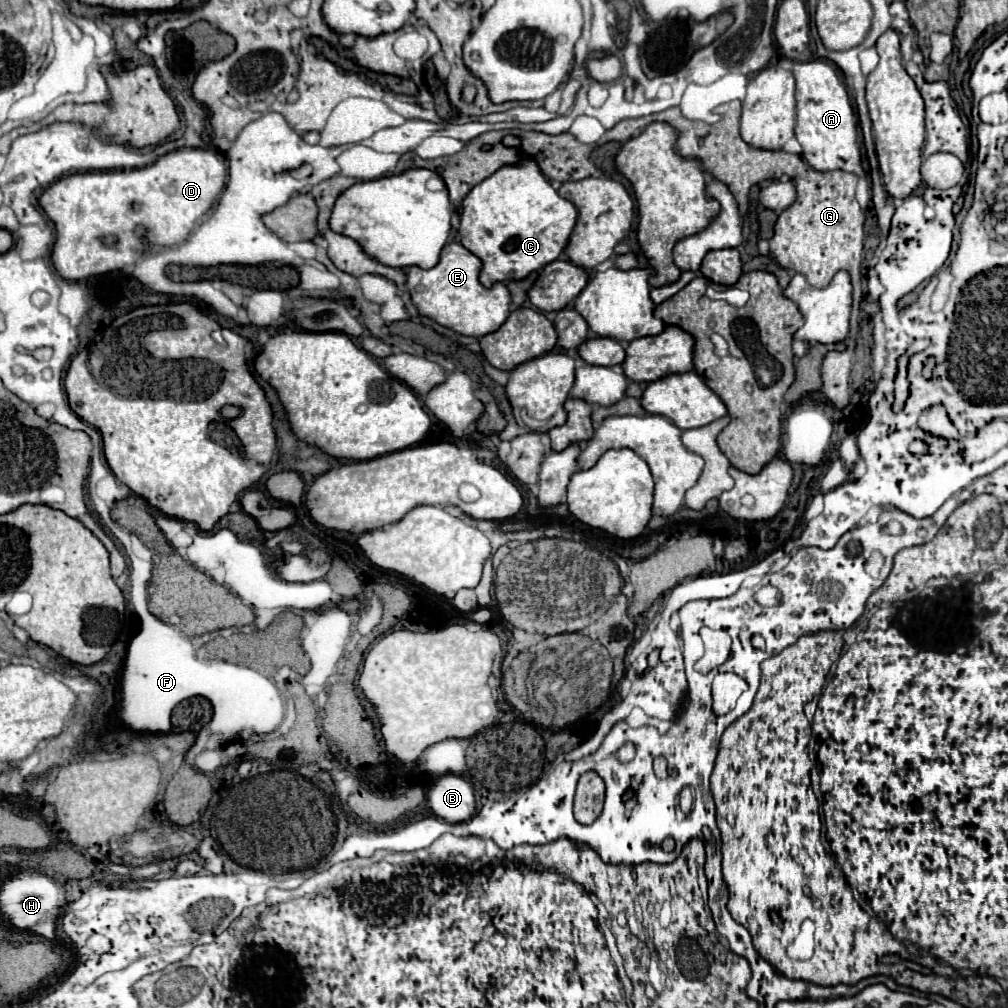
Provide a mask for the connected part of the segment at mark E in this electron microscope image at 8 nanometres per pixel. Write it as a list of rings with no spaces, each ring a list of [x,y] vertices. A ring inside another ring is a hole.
[[[450,242],[442,248],[440,262],[434,268],[422,270],[418,266],[412,266],[408,270],[406,286],[410,290],[414,306],[422,316],[432,318],[434,322],[462,336],[482,338],[490,332],[496,332],[506,322],[510,314],[510,292],[506,284],[494,284],[492,288],[484,288],[478,282],[480,268],[480,258],[468,252],[462,244]]]

